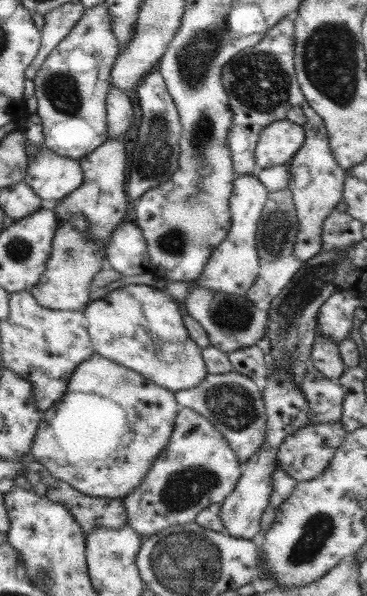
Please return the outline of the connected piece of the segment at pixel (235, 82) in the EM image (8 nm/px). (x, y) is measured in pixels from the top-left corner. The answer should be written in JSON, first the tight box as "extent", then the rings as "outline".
{"extent":[222,17,304,176],"outline":[[[288,17],[267,31],[267,36],[238,53],[222,67],[222,81],[232,110],[232,125],[227,133],[228,147],[236,176],[255,175],[255,147],[258,136],[270,122],[286,120],[290,108],[304,104],[295,72],[294,21]]]}

